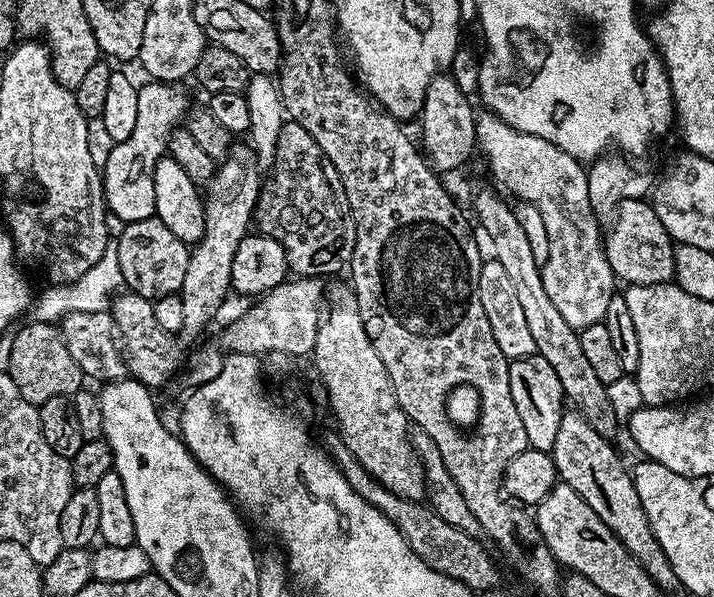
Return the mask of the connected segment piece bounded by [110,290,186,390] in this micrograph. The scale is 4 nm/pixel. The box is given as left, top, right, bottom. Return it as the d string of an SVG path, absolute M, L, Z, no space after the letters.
M124 290L113 299L110 311L116 323L124 363L131 379L144 384L150 390L156 390L156 387L164 385L180 366L183 367L186 354L184 356L180 350L176 338L159 325L153 301L142 298L137 292Z

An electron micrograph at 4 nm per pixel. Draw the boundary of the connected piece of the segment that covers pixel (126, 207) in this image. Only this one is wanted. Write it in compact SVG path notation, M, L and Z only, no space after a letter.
M147 82L138 87L138 119L130 138L115 141L110 150L110 158L106 158L106 166L102 170L104 177L104 202L113 217L116 216L124 224L133 224L143 220L151 220L156 214L154 202L154 170L160 160L165 159L168 151L168 140L172 132L181 127L190 104L184 97L183 87L172 82Z

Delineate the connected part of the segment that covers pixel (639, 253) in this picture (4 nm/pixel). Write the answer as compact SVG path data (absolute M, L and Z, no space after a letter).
M647 199L623 200L614 213L612 229L603 237L604 253L617 281L625 285L666 284L675 277L674 241Z

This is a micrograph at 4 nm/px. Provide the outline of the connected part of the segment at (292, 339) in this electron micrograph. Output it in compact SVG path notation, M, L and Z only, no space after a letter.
M292 278L265 292L245 316L238 317L225 330L227 351L249 354L284 352L293 358L307 357L318 338L322 309L326 304L326 292L324 296L324 288L320 284L323 283L316 278Z

